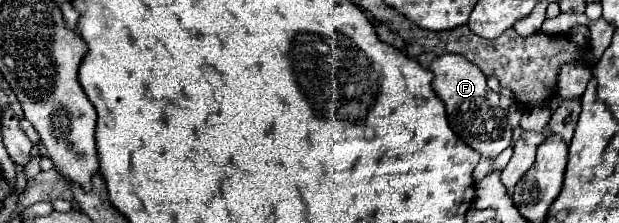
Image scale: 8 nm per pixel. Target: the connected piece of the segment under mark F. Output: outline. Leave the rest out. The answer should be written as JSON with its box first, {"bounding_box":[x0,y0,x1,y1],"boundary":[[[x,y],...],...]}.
{"bounding_box":[430,54,512,156],"boundary":[[[446,54],[438,56],[432,62],[430,70],[434,72],[432,88],[444,102],[448,122],[458,138],[462,138],[482,156],[498,156],[504,148],[512,144],[512,128],[506,120],[506,110],[500,108],[498,94],[488,90],[486,76],[472,62],[468,62],[460,54]]]}

